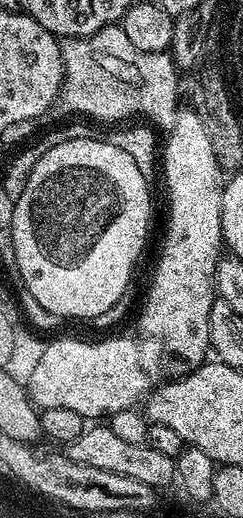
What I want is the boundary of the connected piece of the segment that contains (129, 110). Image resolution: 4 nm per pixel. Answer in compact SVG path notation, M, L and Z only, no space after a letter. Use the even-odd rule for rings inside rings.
M111 24L85 38L62 44L64 79L59 103L71 113L117 121L131 115L147 117L154 126L169 129L175 123L178 68L168 52L147 53L130 44L122 26Z

